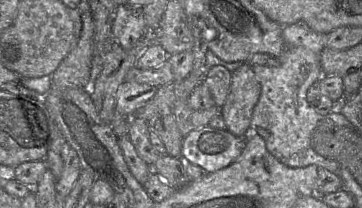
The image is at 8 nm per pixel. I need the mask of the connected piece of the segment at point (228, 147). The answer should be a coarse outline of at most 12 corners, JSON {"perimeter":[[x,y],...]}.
{"perimeter":[[207,125],[182,155],[212,173],[235,162],[247,137]]}

